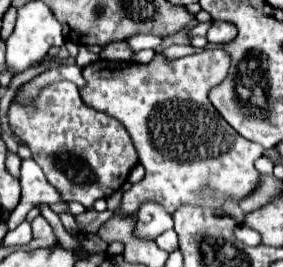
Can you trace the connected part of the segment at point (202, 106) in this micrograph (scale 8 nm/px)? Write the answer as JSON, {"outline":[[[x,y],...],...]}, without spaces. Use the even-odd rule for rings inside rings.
{"outline":[[[206,48],[204,52],[178,60],[168,60],[162,52],[158,52],[148,64],[98,60],[82,68],[82,76],[86,80],[82,100],[100,112],[114,116],[126,126],[138,150],[140,164],[146,170],[146,176],[124,192],[122,204],[118,210],[114,210],[114,216],[136,216],[138,208],[146,202],[158,202],[166,208],[166,212],[174,212],[186,204],[218,208],[218,204],[224,204],[230,198],[240,202],[250,196],[254,188],[258,188],[260,172],[254,168],[254,160],[264,154],[264,148],[242,138],[208,100],[210,88],[226,78],[228,68],[230,56],[222,48]]]}

